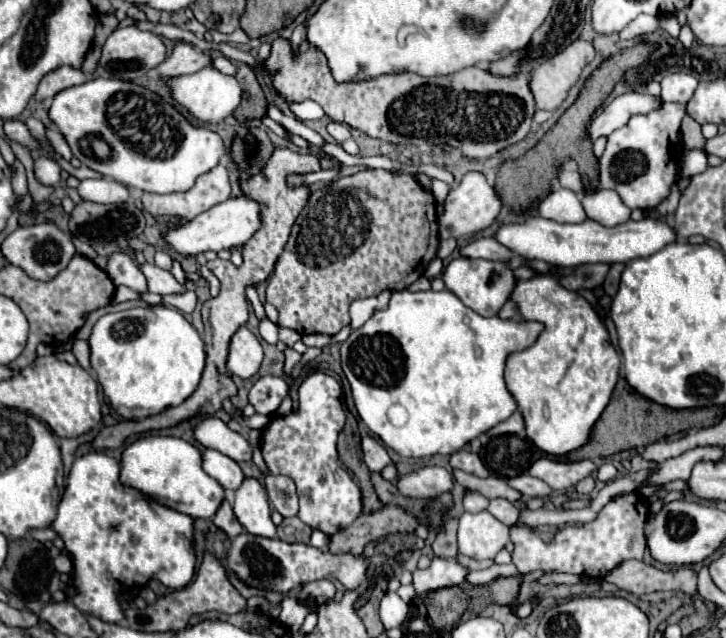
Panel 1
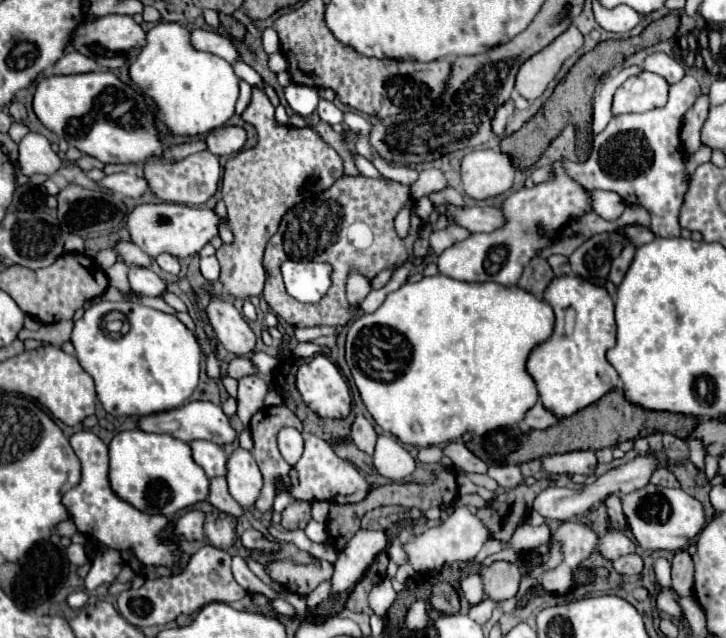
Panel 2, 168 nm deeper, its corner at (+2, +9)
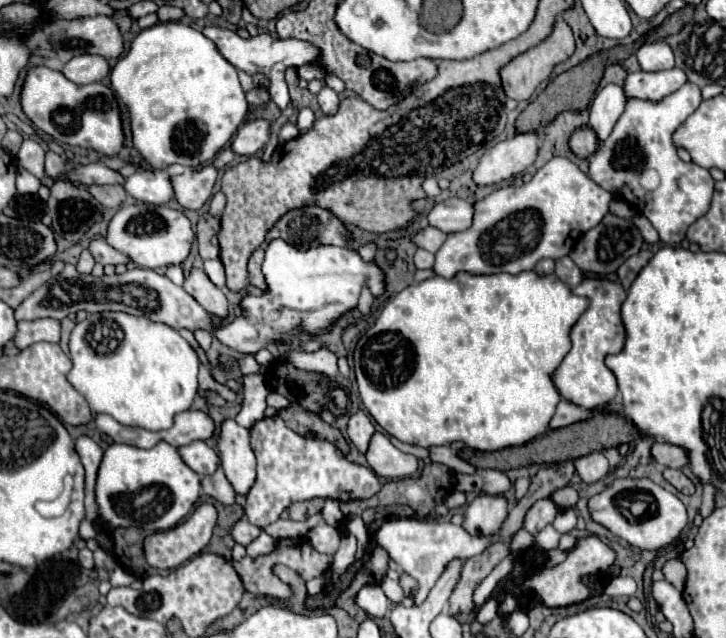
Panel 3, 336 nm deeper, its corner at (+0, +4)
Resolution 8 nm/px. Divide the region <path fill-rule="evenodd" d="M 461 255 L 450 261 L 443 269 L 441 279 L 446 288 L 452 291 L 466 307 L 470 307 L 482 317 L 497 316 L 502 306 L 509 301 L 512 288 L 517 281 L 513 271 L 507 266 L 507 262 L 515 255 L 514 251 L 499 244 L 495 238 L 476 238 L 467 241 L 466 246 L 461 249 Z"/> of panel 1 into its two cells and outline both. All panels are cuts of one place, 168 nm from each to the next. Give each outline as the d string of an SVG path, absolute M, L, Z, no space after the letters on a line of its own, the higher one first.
M476 238L467 241L466 246L461 249L461 255L470 259L508 262L515 254L495 238Z
M463 256L450 261L443 269L441 279L446 288L452 291L466 307L470 307L486 318L498 315L502 306L509 301L512 288L517 281L513 271L508 268L507 262L470 259Z

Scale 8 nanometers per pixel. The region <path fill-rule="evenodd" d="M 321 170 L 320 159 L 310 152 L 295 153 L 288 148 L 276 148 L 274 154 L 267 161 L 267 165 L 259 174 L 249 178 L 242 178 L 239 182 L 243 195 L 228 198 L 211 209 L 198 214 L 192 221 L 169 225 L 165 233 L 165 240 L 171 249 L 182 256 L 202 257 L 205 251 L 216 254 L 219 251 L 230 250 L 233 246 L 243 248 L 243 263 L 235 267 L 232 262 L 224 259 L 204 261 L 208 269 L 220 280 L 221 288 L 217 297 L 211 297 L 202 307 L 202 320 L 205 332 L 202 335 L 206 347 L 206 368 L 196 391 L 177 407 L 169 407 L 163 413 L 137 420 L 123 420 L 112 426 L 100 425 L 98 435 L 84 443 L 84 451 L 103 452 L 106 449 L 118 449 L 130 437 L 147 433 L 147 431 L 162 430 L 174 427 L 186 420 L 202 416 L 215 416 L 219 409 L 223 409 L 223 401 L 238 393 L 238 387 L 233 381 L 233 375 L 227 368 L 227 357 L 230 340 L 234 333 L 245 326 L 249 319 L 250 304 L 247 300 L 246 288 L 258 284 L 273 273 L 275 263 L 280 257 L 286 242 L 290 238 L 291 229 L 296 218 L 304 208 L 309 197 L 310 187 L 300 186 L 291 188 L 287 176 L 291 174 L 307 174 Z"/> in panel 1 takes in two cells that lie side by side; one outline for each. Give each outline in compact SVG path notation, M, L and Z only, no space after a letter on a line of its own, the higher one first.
M276 148L274 154L267 161L267 165L259 174L249 178L242 178L239 182L243 194L255 199L263 205L262 225L256 233L242 247L243 263L241 267L235 267L232 262L224 259L204 261L208 269L220 280L221 288L217 297L211 297L202 307L202 320L205 332L202 335L206 347L206 368L202 373L201 381L196 391L177 407L169 407L163 413L137 420L123 420L112 426L100 425L98 435L84 443L84 451L103 452L106 449L118 449L130 437L147 433L147 431L162 430L174 427L186 420L202 416L203 418L215 416L219 409L223 409L223 401L238 393L238 387L233 381L233 375L227 368L227 357L230 349L230 340L234 333L245 326L249 319L250 304L247 300L246 288L258 286L258 284L273 273L275 263L280 257L286 242L290 238L291 229L296 218L304 208L309 197L310 187L300 186L291 188L287 182L287 176L291 174L307 174L321 170L320 159L310 152L295 153L288 148Z
M246 194L238 195L238 197L228 198L218 205L214 205L211 209L198 214L198 217L192 221L180 222L169 225L169 230L165 233L165 240L171 249L180 253L182 256L202 257L205 251L212 251L216 254L219 251L230 250L233 246L243 247L250 238L260 229L262 225L263 205L258 201L247 197Z

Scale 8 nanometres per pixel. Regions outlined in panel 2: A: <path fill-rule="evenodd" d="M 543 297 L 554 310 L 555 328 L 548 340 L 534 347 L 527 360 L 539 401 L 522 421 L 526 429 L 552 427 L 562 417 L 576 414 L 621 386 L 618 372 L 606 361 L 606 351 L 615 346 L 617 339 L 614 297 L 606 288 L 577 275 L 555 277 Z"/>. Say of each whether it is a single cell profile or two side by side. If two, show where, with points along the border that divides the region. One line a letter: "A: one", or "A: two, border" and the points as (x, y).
A: two, border (538, 401), (549, 409), (559, 418)

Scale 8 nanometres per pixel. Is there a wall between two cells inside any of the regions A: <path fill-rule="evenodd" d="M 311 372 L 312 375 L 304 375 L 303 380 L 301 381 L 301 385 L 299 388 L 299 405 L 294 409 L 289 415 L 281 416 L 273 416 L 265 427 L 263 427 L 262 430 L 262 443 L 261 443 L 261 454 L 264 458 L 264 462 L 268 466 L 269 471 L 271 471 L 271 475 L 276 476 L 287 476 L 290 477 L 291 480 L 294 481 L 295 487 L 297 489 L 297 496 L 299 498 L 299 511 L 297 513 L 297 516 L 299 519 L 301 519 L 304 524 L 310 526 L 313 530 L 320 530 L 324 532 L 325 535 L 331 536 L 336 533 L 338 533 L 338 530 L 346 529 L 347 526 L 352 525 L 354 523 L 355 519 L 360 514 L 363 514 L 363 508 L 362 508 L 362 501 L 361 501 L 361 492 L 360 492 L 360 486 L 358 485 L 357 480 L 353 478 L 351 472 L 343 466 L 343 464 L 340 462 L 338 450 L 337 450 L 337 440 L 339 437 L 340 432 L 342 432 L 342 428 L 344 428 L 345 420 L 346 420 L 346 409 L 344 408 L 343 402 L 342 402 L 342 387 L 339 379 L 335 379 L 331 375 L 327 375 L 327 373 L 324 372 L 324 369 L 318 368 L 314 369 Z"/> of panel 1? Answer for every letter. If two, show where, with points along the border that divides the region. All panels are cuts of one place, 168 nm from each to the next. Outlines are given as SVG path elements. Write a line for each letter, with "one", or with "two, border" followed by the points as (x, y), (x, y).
A: one

